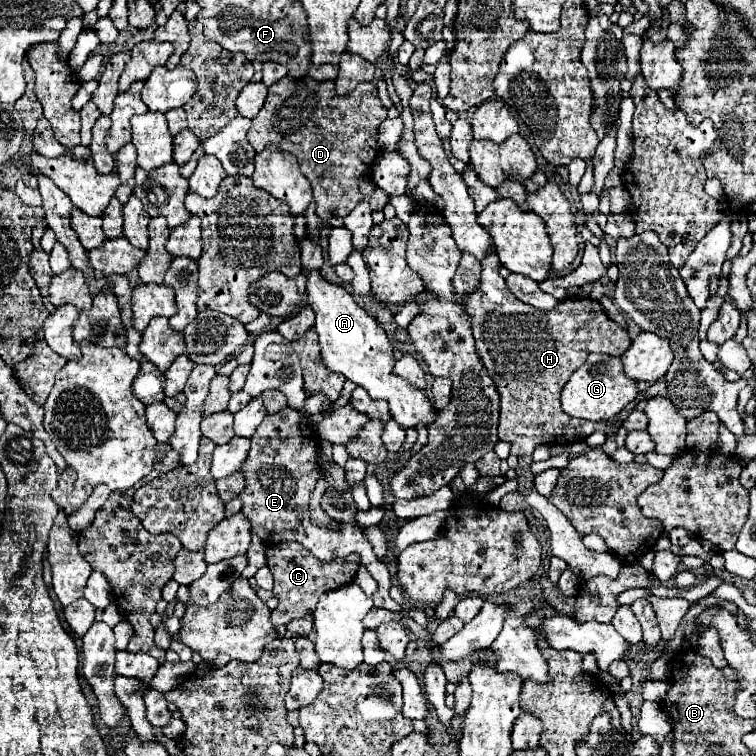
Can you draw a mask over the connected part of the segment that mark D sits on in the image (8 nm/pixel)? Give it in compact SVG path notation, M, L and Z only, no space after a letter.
M286 75L268 89L264 107L252 119L248 141L256 153L274 145L276 149L294 155L312 185L316 213L328 221L332 217L346 217L362 199L368 199L372 209L384 209L388 203L384 191L376 189L374 195L364 197L356 185L358 177L370 175L372 163L382 151L378 145L378 127L384 119L386 109L378 99L372 81L362 83L350 95L340 97L334 91L334 81L318 83L312 77L292 79Z

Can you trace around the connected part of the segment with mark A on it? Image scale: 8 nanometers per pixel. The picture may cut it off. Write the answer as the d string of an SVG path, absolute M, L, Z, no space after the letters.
M306 271L306 275L308 275L306 299L316 313L316 333L320 339L322 363L330 371L342 373L352 383L362 385L368 391L370 399L374 401L384 399L390 405L390 413L400 427L408 429L416 427L418 423L430 425L432 419L436 417L436 411L432 409L428 397L406 379L394 375L392 343L386 331L376 323L374 317L370 317L364 309L358 307L358 303L344 287L328 283L326 279L320 277L318 271Z

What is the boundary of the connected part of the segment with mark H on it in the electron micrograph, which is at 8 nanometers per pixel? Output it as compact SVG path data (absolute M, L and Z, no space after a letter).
M492 253L482 263L480 287L464 297L464 305L470 315L476 349L500 393L500 441L512 445L512 455L524 457L532 455L540 443L570 445L584 441L594 431L608 435L610 425L606 421L586 421L566 415L560 407L560 391L572 371L582 367L590 353L620 357L630 345L628 331L614 323L592 297L566 297L550 311L524 305L508 291L498 271L500 261Z

